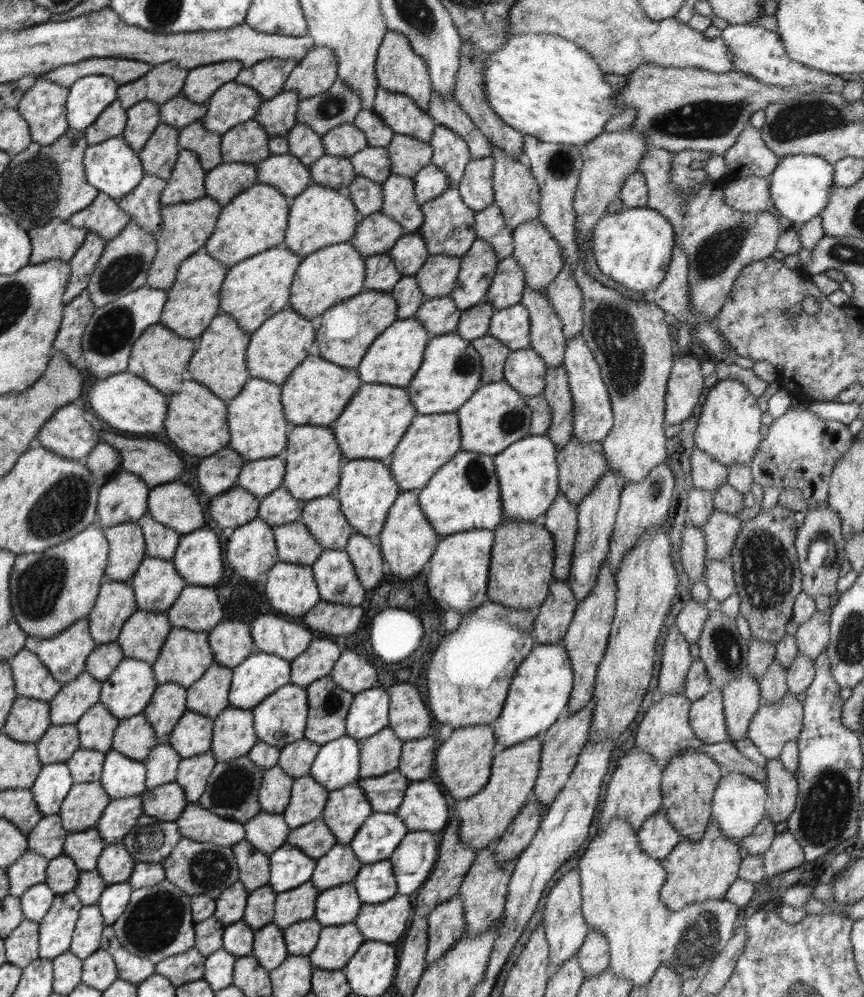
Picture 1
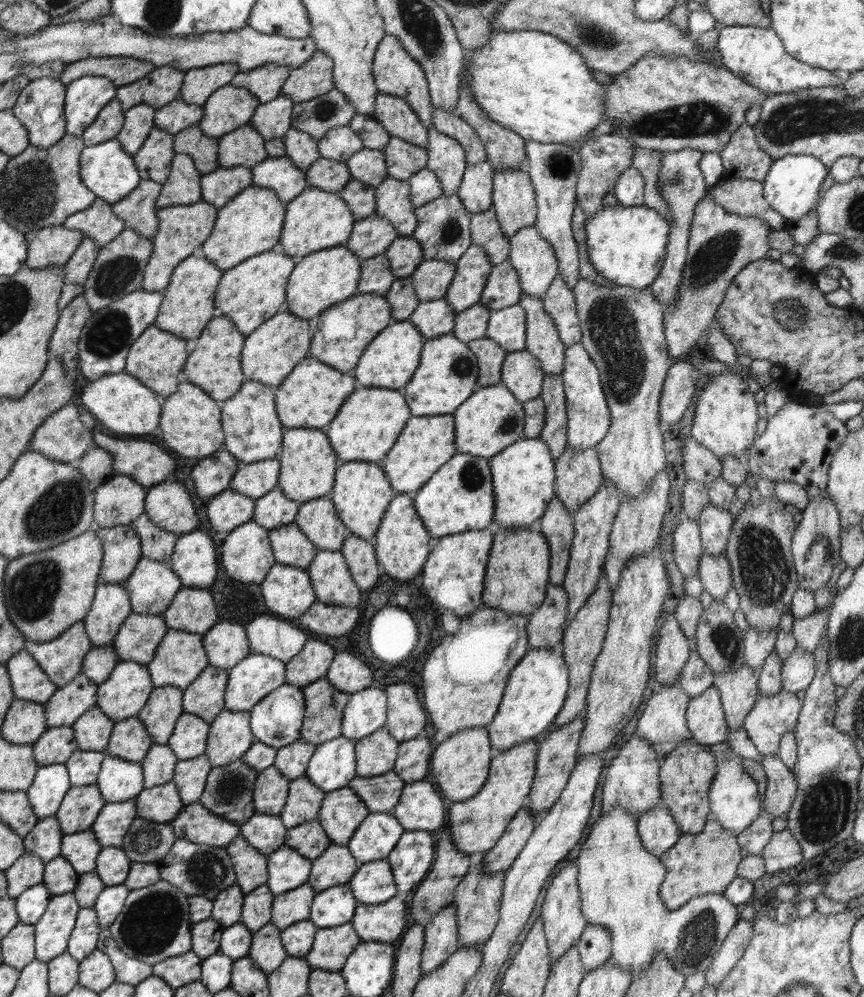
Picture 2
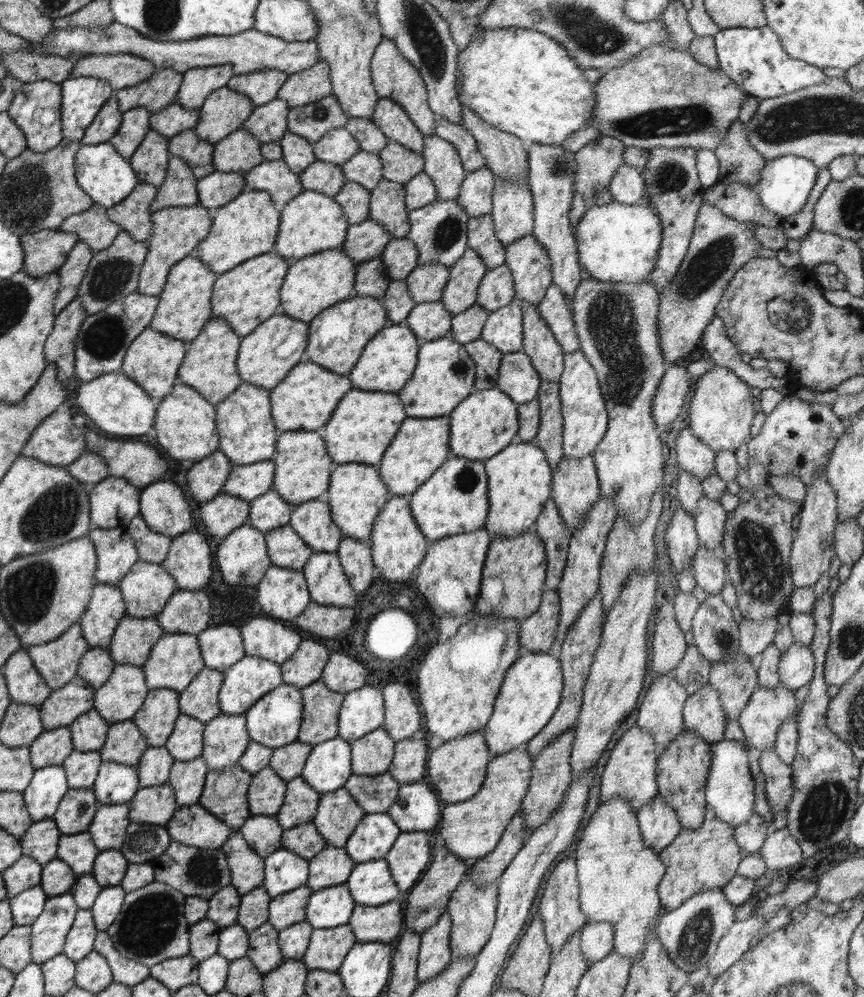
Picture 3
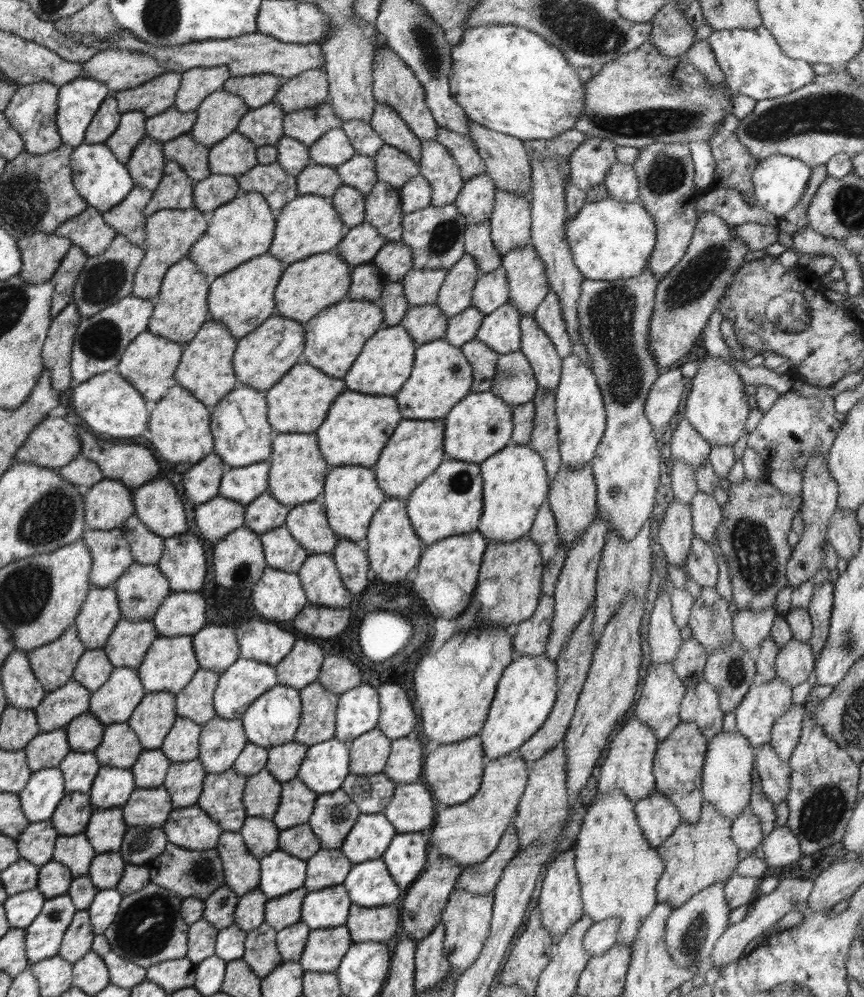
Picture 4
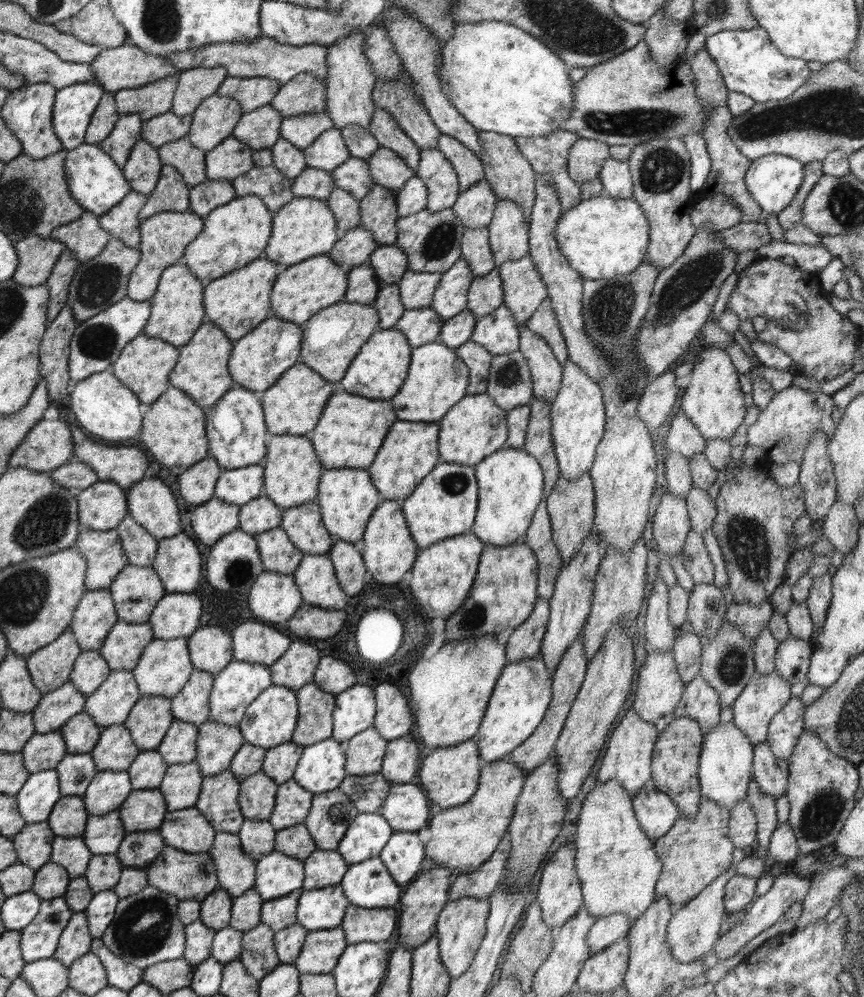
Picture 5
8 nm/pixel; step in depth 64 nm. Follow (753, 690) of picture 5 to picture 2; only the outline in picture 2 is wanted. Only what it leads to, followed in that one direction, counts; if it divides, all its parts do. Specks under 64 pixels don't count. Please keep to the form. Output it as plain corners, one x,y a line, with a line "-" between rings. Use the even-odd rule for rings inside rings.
780,690
772,696
759,694
742,728
763,755
776,755
782,735
795,731
800,711
796,693

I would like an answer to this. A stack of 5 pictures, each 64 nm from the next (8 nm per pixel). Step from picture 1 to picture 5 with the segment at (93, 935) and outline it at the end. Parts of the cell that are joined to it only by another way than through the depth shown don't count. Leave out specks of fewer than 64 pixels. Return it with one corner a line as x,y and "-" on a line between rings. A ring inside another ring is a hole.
85,911
76,912
62,931
52,957
69,968
76,959
89,952
92,941

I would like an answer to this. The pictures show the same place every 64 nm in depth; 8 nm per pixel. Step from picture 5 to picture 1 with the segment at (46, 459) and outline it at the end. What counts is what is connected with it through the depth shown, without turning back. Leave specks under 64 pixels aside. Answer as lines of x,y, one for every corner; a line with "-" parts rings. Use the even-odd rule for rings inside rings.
80,403
61,406
38,431
35,441
62,458
84,460
96,444
98,434
84,419

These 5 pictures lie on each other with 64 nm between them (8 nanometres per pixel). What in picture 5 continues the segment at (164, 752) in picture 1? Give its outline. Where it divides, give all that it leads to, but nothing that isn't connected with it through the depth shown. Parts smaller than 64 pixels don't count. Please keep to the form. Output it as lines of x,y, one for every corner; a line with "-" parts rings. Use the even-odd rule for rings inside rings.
157,750
140,751
127,768
132,788
136,790
158,789
168,767
169,764
164,762

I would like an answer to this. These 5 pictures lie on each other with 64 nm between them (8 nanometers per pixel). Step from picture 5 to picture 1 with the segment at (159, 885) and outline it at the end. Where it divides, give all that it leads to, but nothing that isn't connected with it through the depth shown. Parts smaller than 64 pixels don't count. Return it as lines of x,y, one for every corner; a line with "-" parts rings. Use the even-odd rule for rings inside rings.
182,838
161,865
165,870
165,879
191,897
207,896
216,900
223,890
239,880
234,851
229,846
220,846
213,842
196,842
190,838

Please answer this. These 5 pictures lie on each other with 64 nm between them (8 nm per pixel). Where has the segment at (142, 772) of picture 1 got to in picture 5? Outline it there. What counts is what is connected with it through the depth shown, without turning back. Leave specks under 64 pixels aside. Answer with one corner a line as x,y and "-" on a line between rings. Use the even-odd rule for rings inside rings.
127,770
98,771
82,795
86,812
89,816
102,816
117,810
132,789

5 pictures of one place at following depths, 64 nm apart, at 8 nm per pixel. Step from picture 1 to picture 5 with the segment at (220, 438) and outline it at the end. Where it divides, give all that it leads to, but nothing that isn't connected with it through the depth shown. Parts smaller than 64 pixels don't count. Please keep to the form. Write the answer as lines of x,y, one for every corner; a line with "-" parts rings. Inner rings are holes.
176,387
167,388
151,405
143,409
139,438
146,450
163,468
191,467
208,456
209,446
205,429
205,411
187,394

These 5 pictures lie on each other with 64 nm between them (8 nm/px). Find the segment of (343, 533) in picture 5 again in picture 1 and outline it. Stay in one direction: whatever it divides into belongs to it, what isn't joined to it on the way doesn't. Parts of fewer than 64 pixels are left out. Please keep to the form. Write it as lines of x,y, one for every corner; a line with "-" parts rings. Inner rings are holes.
361,458
344,462
341,466
340,482
334,494
340,501
341,511
355,532
378,544
388,511
401,492
386,461

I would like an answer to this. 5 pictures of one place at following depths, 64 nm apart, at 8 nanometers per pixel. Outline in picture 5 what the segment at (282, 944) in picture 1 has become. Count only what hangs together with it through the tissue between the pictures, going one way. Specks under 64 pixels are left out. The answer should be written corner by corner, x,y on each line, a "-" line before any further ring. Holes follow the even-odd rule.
264,923
243,932
239,959
250,976
260,980
281,962
276,954
275,932

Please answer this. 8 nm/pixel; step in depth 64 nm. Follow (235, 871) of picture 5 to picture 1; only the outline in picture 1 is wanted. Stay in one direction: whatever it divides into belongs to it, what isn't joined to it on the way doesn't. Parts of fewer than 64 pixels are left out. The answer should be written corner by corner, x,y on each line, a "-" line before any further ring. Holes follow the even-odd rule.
246,839
237,842
231,849
234,851
239,868
239,881
251,893
258,887
269,884
270,859

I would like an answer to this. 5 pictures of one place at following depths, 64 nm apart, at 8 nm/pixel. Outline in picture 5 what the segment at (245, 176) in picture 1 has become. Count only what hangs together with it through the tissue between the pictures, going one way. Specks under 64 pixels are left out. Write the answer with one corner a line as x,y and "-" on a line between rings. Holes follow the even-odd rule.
210,180
193,186
189,190
189,211
205,218
208,213
218,206
226,205
237,197
231,180

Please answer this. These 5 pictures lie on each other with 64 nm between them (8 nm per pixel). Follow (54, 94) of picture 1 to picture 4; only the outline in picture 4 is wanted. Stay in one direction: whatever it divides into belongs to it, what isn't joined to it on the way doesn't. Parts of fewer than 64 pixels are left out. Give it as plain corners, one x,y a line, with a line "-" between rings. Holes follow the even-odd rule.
45,81
20,85
14,92
8,107
3,110
10,127
18,131
25,150
30,154
46,154
56,150
62,144
61,137
58,135
58,123
56,123
59,88

